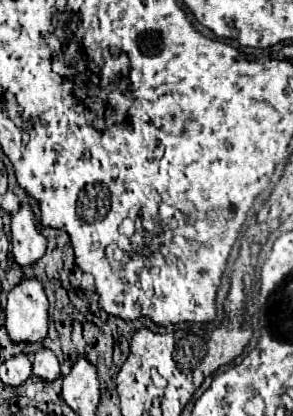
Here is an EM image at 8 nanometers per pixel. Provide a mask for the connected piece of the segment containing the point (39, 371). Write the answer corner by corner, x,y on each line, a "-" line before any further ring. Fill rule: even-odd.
41,347
35,355
33,355
33,375
53,381
59,377
59,361
55,357
55,353
47,347

